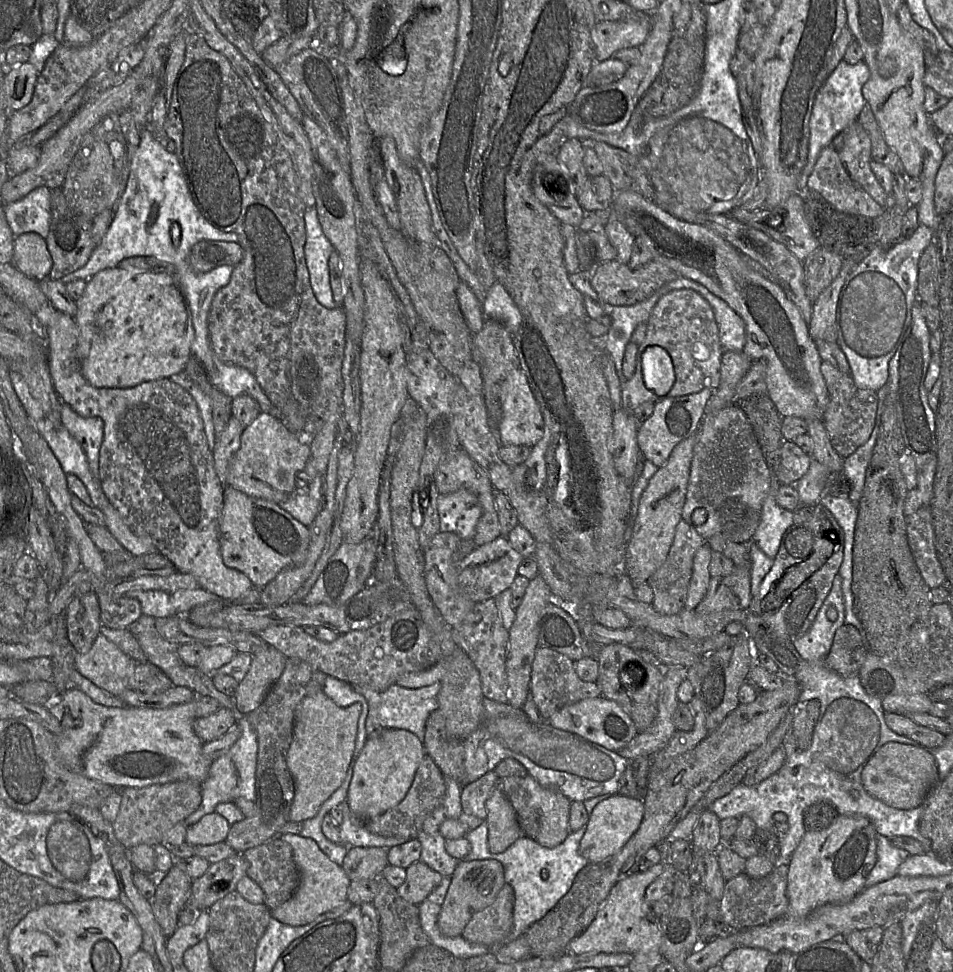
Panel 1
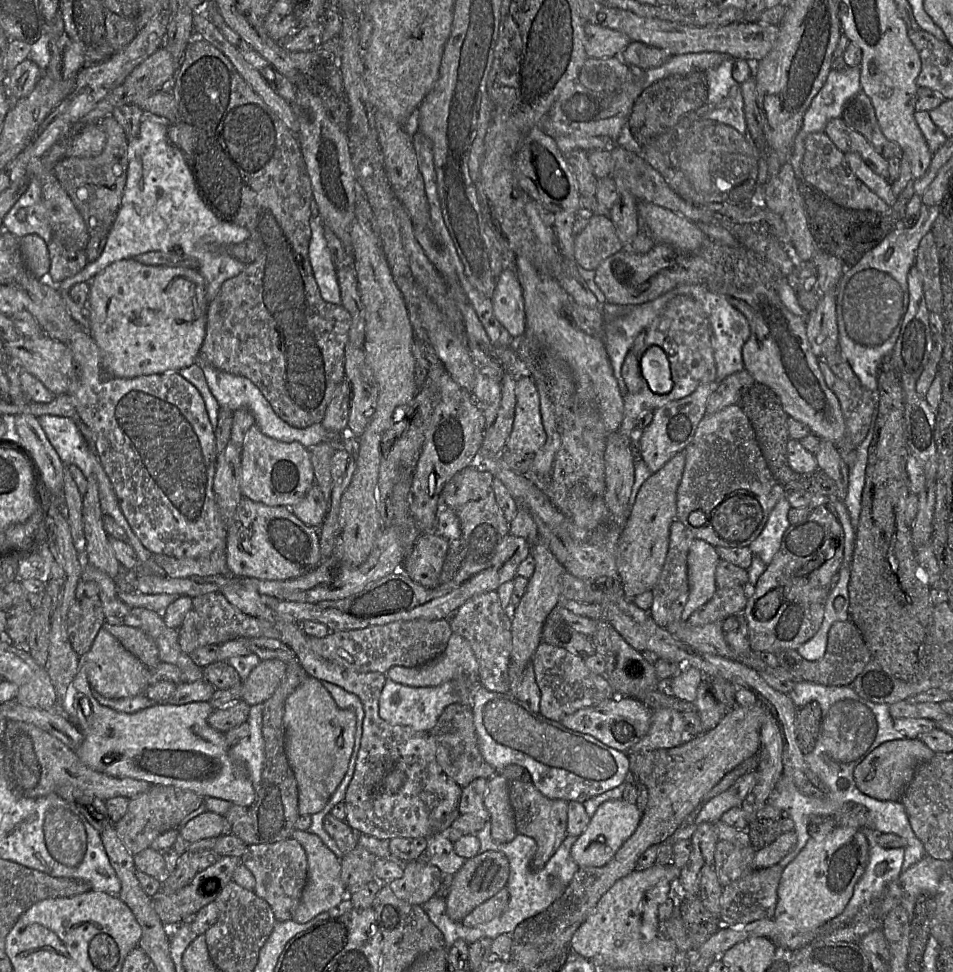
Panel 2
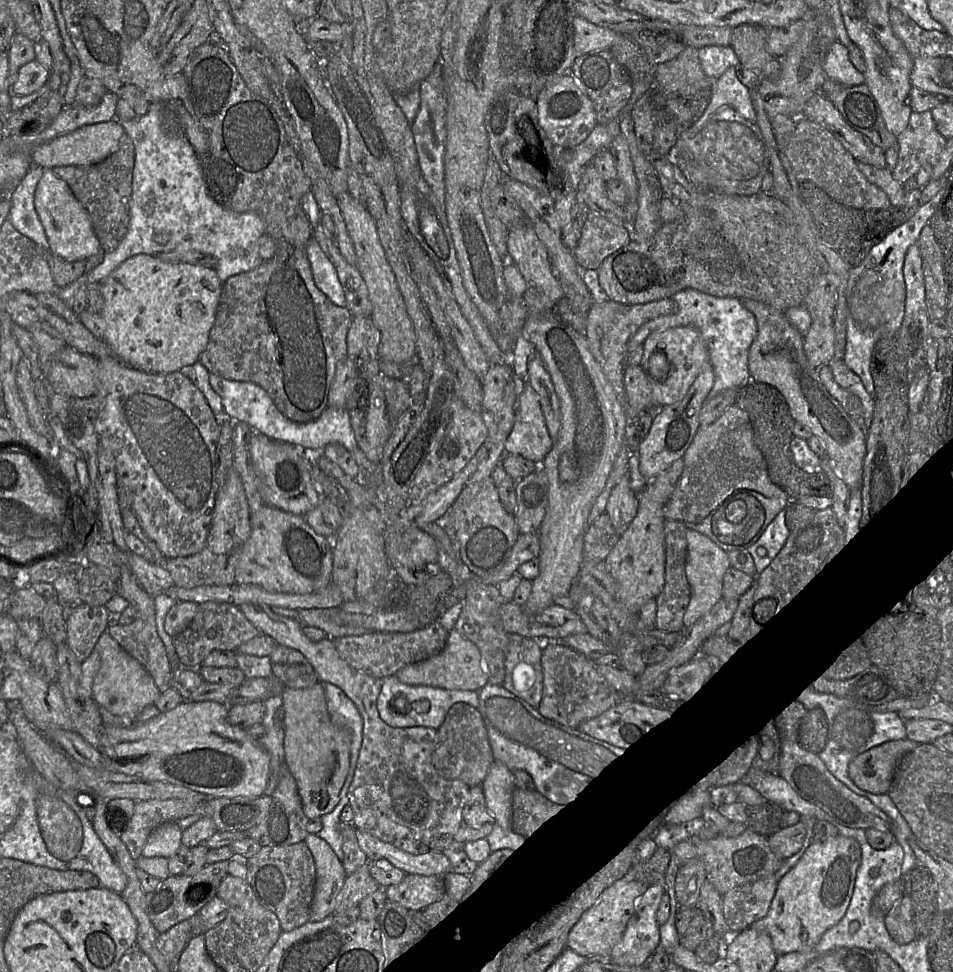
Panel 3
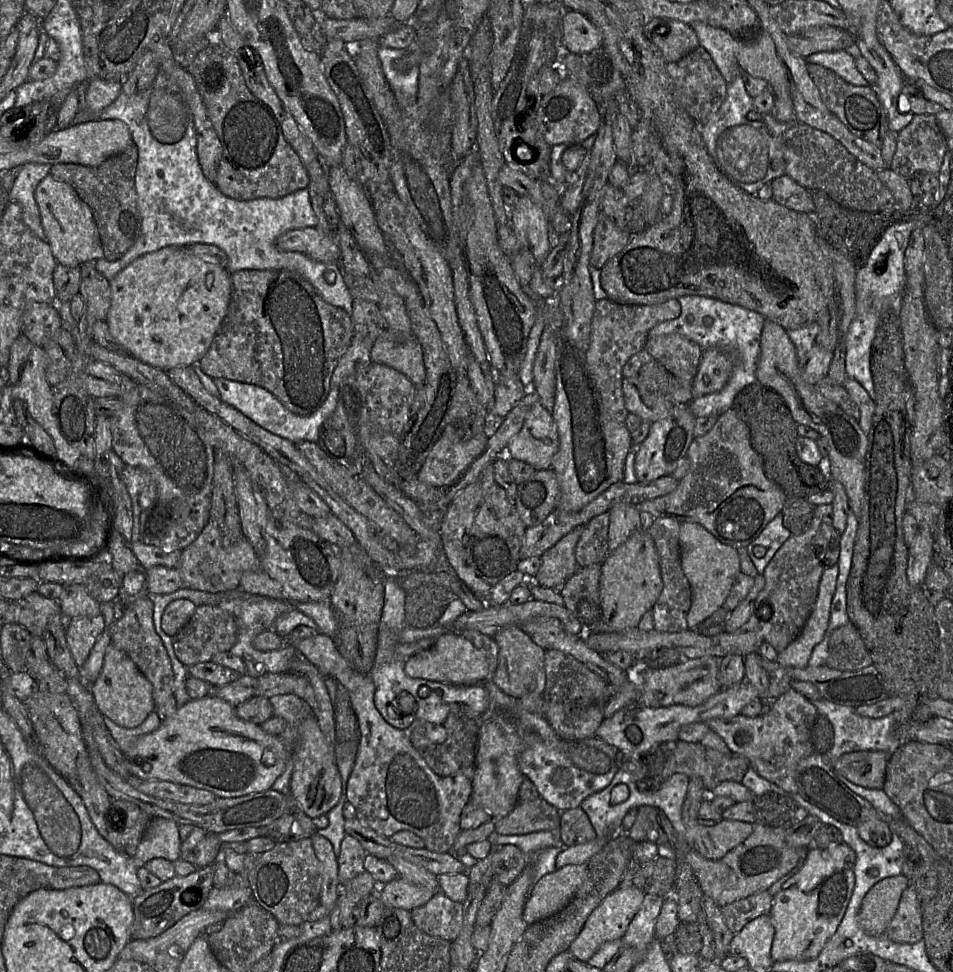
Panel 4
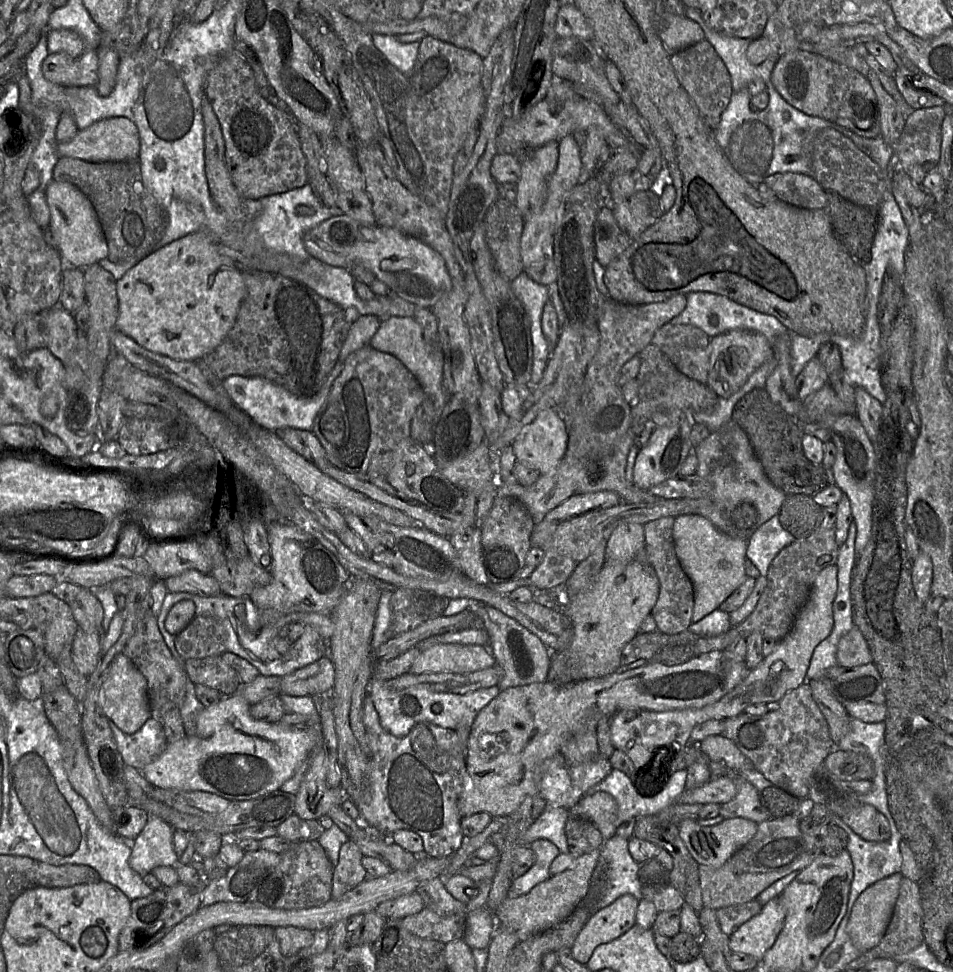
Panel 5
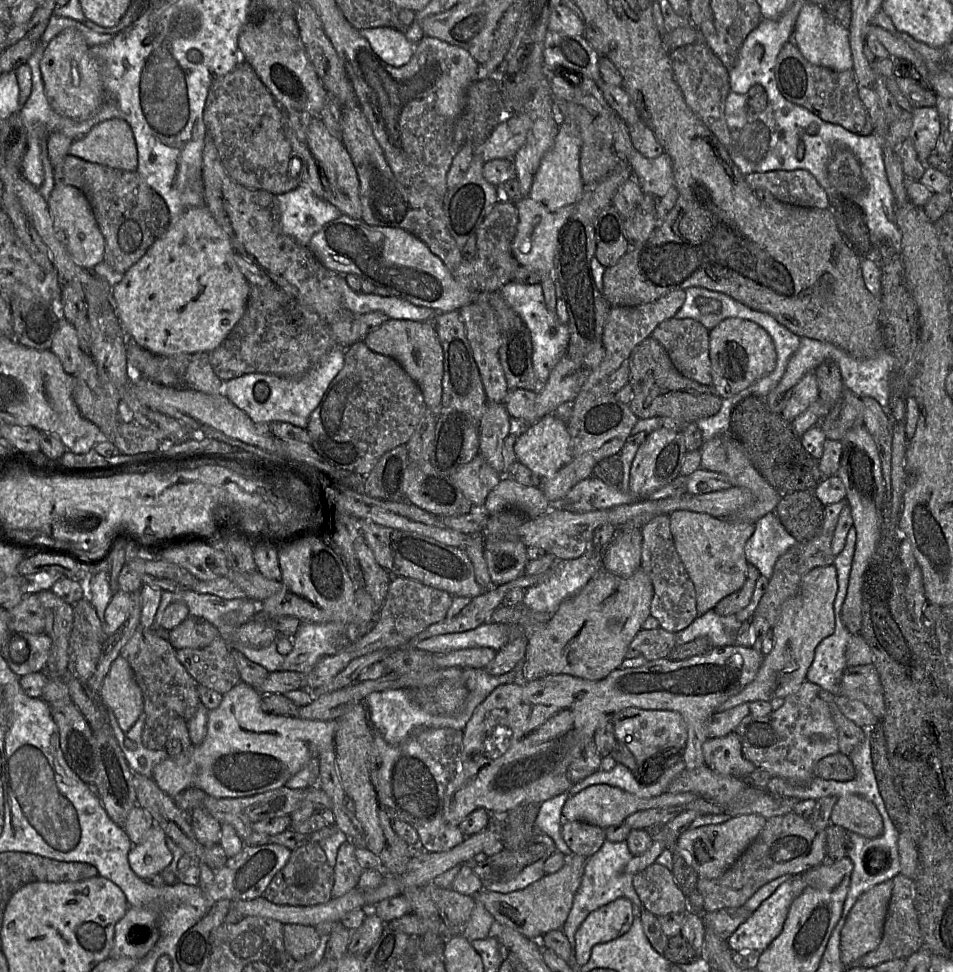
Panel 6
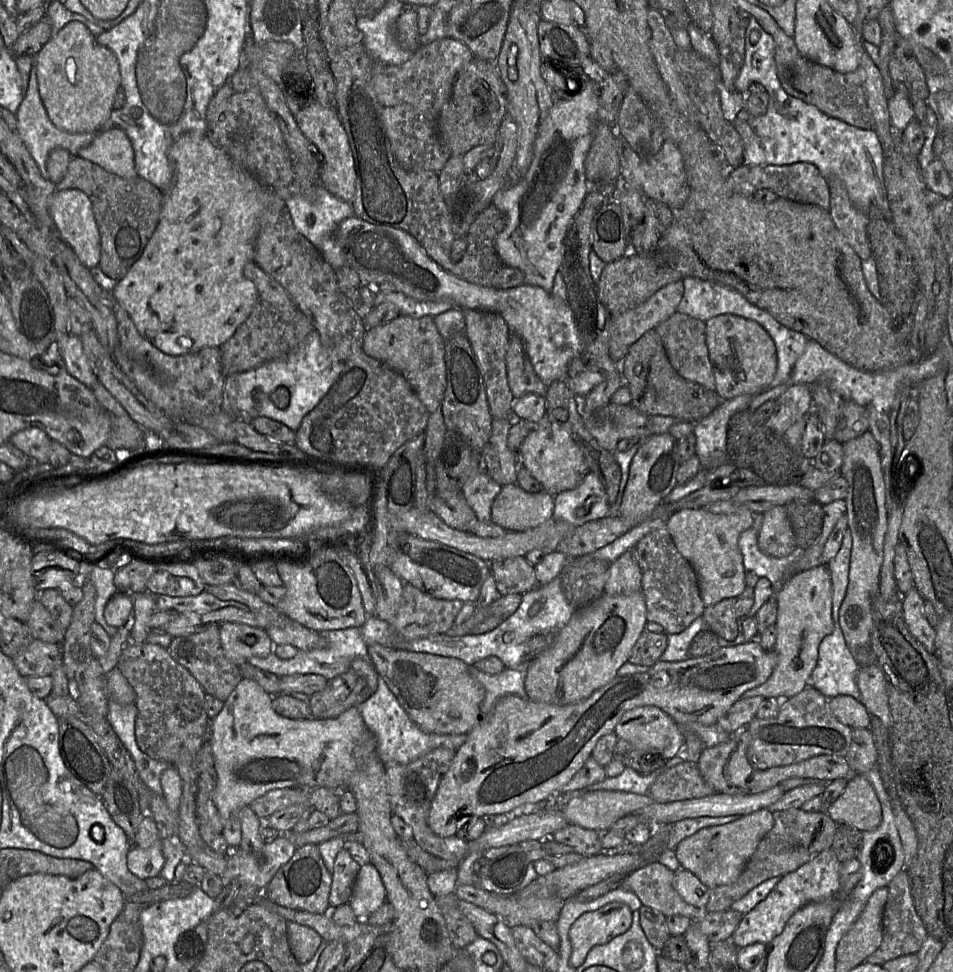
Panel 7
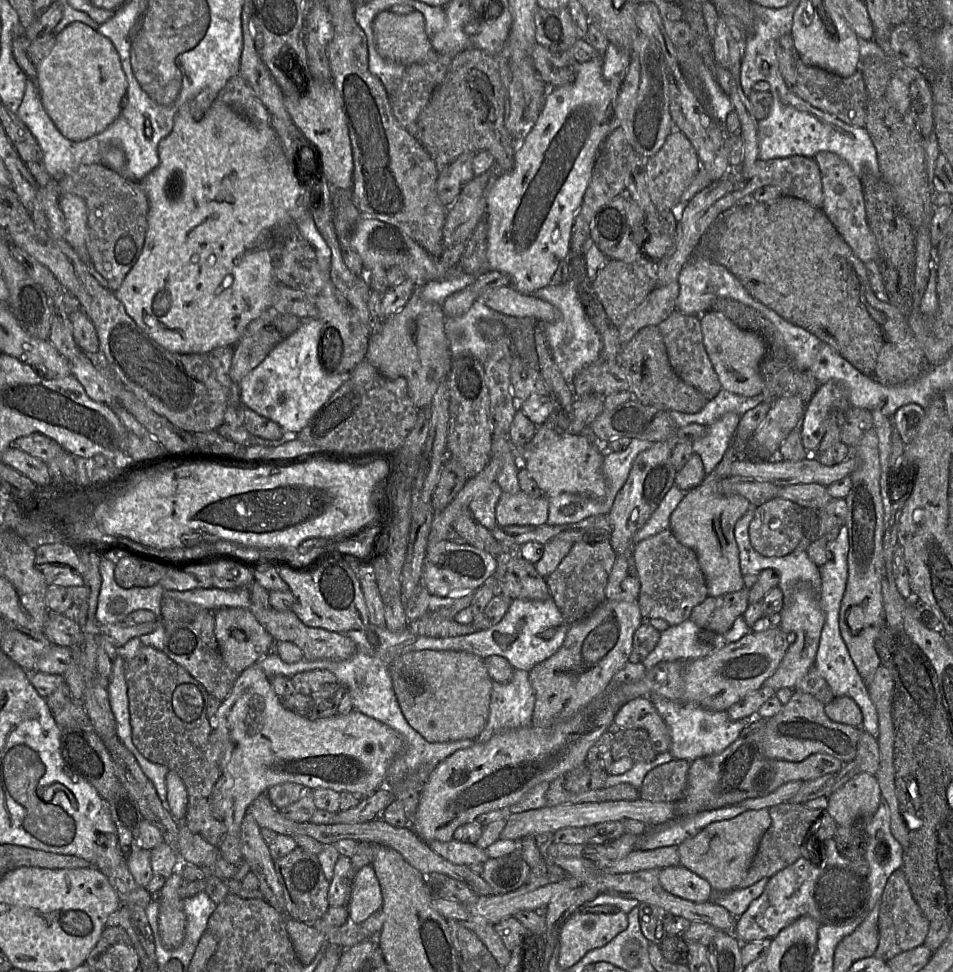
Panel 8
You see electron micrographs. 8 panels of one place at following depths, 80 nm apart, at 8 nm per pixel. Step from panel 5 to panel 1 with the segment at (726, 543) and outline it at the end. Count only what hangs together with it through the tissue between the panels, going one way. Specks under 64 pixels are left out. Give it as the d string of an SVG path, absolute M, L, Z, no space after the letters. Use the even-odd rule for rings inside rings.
M707 544L701 546L695 553L685 609L695 610L706 596L711 579L711 556L712 549Z

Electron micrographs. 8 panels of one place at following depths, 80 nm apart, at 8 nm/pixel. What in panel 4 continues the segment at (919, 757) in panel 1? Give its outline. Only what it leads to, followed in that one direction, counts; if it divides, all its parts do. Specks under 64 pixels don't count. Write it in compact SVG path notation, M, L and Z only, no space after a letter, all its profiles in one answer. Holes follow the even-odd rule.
M865 750L841 755L832 765L837 776L870 789L881 789L890 755L882 750Z

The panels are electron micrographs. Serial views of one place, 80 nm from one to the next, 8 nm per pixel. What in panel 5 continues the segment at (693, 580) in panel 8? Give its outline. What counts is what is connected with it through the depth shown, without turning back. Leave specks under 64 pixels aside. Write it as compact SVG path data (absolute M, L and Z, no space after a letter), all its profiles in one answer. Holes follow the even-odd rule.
M660 517L643 525L645 553L659 579L659 595L650 614L656 622L657 630L665 634L678 634L693 623L694 588L675 553L672 536L674 518Z

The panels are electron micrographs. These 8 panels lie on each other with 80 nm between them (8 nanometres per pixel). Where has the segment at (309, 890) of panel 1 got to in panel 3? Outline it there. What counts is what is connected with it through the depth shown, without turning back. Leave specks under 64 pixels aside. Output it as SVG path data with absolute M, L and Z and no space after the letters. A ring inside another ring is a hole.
M317 834L304 839L316 866L314 894L310 904L309 921L320 921L332 915L346 873L330 845Z

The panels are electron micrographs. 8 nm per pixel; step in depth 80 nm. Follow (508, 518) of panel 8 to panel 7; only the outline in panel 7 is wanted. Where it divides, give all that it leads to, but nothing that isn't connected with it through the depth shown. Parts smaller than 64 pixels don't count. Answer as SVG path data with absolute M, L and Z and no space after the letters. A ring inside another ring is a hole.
M517 483L504 485L493 501L491 521L512 531L534 528L553 517L554 496L543 489L538 493L527 492Z

